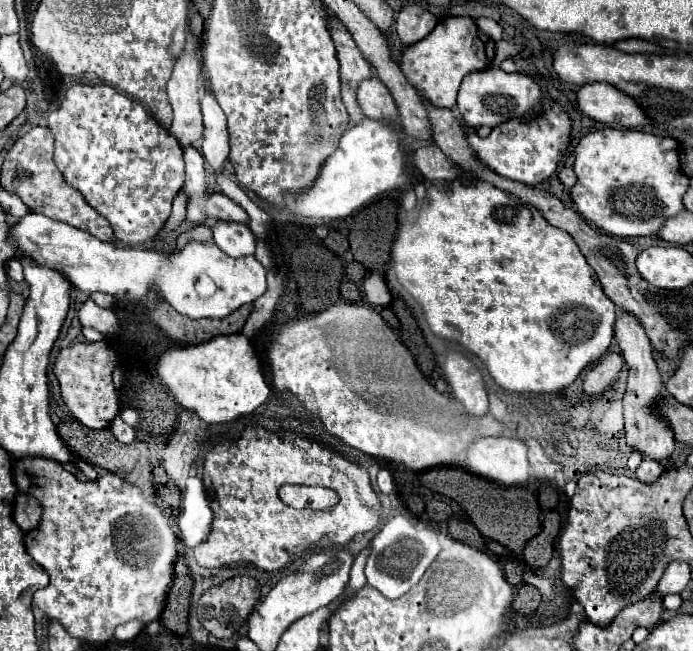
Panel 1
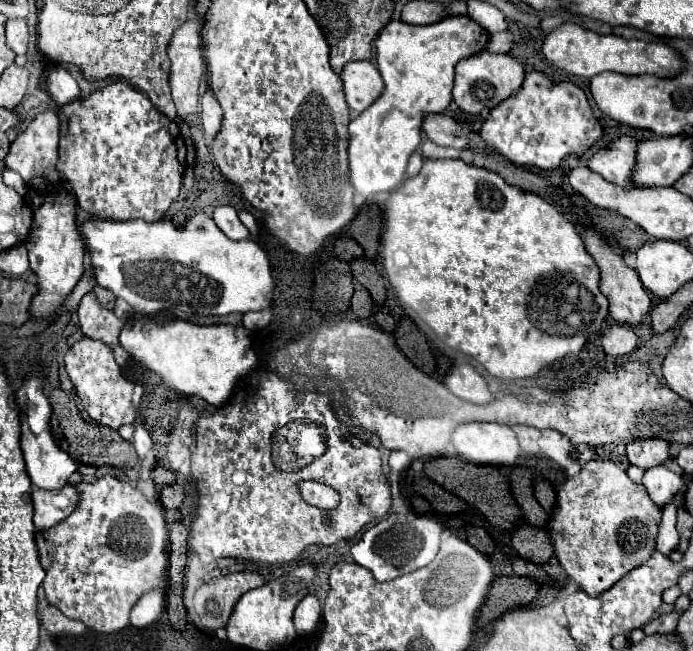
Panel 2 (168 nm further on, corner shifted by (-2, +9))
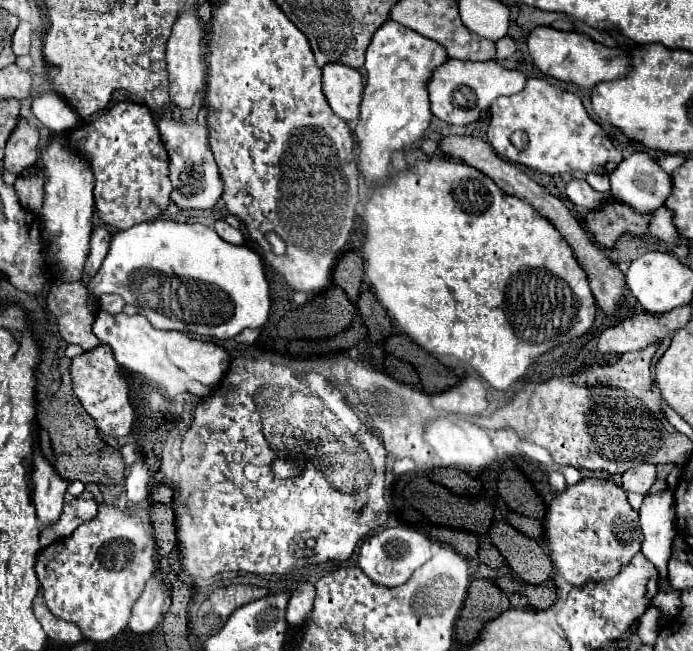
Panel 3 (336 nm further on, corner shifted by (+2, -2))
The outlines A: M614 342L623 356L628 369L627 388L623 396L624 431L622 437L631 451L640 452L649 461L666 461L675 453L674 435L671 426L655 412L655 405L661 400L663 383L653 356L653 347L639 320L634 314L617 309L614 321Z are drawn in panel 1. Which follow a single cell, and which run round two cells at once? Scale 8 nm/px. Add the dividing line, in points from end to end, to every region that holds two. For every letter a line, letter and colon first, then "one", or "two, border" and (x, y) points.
A: one

